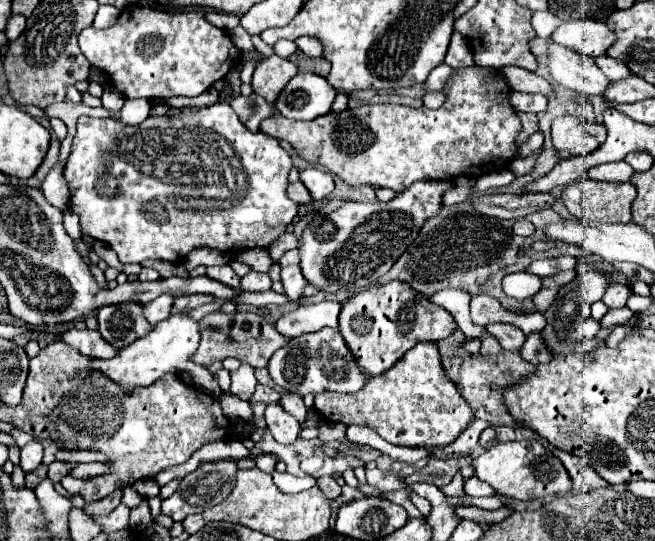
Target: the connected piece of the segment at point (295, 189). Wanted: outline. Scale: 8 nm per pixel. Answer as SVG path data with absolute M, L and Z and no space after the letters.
M298 180L298 182L292 182L288 186L288 198L294 200L296 204L310 204L312 198L310 198L310 192L306 190L306 186Z

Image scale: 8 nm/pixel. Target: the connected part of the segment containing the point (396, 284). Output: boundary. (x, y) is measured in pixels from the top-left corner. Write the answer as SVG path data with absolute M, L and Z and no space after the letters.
M400 280L372 284L348 298L340 312L340 332L362 370L370 376L394 366L394 362L418 342L438 342L454 332L454 328L456 322L444 308L432 304L424 294L416 294L408 282Z

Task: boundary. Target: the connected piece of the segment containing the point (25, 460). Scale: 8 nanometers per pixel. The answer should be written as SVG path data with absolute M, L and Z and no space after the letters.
M32 440L20 450L20 468L28 474L34 472L40 464L42 464L42 444L38 440Z

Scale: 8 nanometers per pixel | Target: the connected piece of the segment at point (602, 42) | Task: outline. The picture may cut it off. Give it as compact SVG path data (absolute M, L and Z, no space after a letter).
M584 18L560 24L552 34L552 40L566 48L578 50L590 58L596 58L606 54L612 42L616 42L616 36L604 22Z

